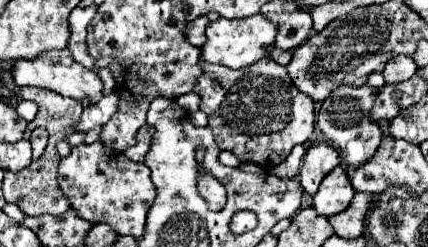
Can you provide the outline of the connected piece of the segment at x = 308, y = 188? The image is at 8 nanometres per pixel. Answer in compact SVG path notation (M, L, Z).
M320 143L320 145L312 145L302 161L300 167L300 185L308 195L316 195L318 185L322 183L322 179L340 165L340 155L338 151L328 145L328 143Z

